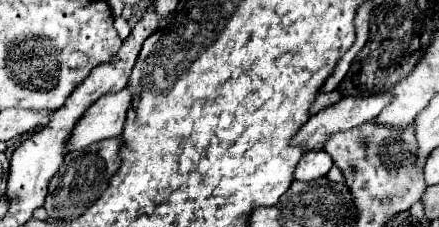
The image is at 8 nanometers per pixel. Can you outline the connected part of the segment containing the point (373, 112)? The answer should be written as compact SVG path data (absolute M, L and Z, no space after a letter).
M378 93L372 97L344 97L336 105L308 119L302 131L294 135L294 147L302 147L304 153L324 149L326 139L330 139L332 133L348 131L352 127L360 127L370 119L376 119L388 103L388 93Z

